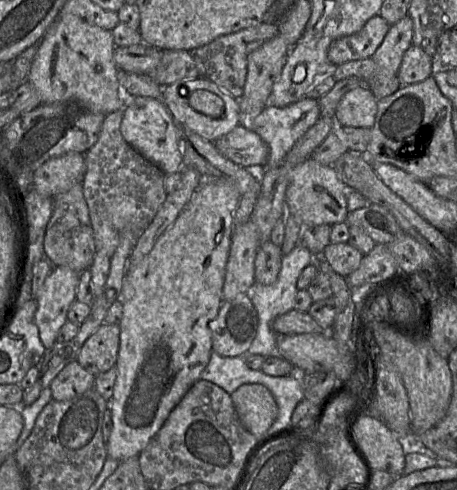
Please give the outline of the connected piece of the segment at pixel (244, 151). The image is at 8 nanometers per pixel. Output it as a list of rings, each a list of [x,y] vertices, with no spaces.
[[[245,125],[235,127],[213,143],[228,160],[250,170],[263,168],[269,149],[261,137]]]

